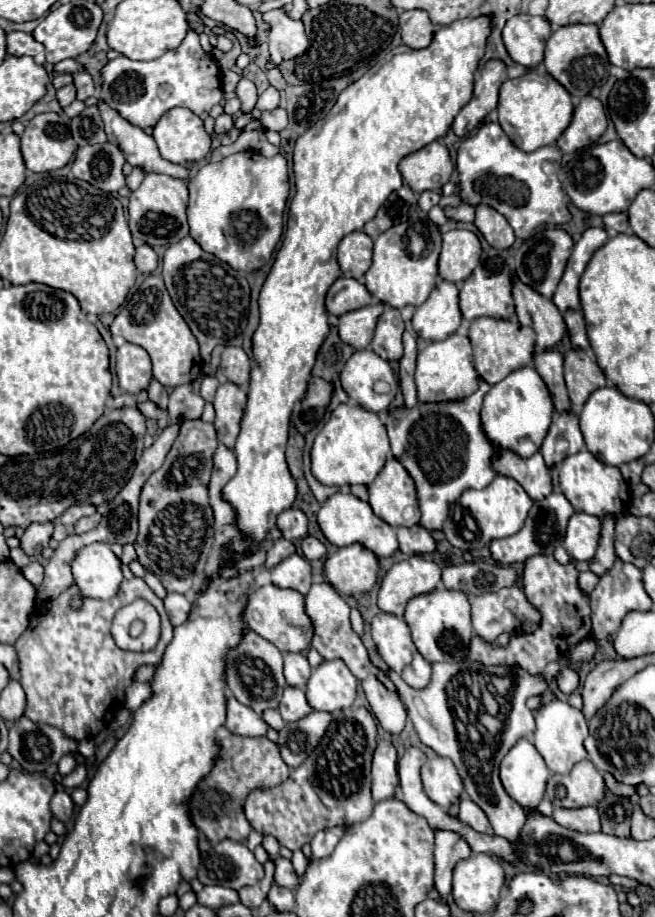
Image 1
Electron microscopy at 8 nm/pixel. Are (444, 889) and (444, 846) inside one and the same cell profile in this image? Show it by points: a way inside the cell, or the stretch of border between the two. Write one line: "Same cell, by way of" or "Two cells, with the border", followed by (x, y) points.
Same cell, by way of (441, 868)

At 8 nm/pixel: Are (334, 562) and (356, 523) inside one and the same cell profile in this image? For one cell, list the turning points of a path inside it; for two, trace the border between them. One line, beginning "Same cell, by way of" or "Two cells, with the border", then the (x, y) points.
Two cells, with the border (333, 547), (348, 547), (353, 545), (353, 543), (360, 543), (363, 547), (369, 549), (371, 553), (374, 553), (378, 560)

